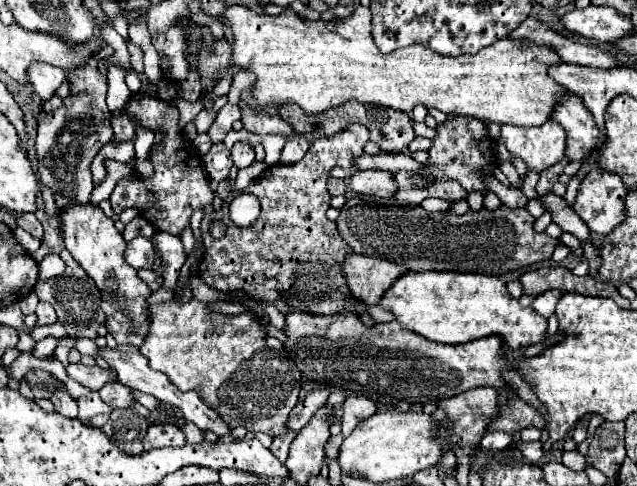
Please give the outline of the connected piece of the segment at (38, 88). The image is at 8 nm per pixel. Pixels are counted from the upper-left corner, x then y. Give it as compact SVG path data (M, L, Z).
M32 65L30 67L30 83L42 101L54 97L56 89L66 81L66 71L54 65Z

